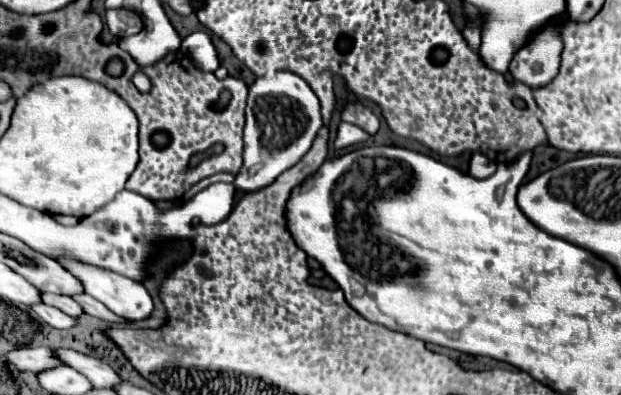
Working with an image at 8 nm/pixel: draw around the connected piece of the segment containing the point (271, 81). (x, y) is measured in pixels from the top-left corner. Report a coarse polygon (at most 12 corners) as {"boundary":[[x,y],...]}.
{"boundary":[[290,71],[250,87],[244,165],[260,191],[294,167],[322,127],[320,101]]}

